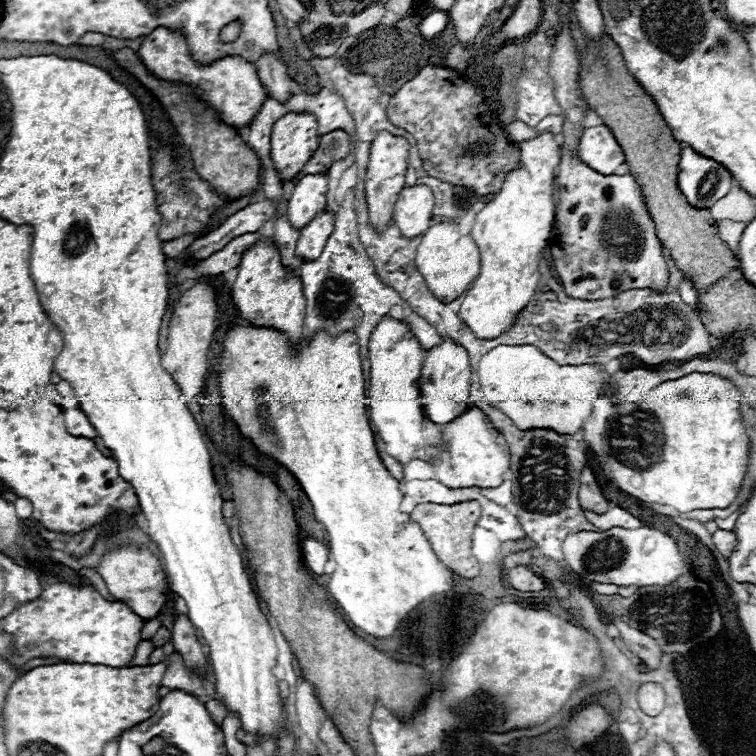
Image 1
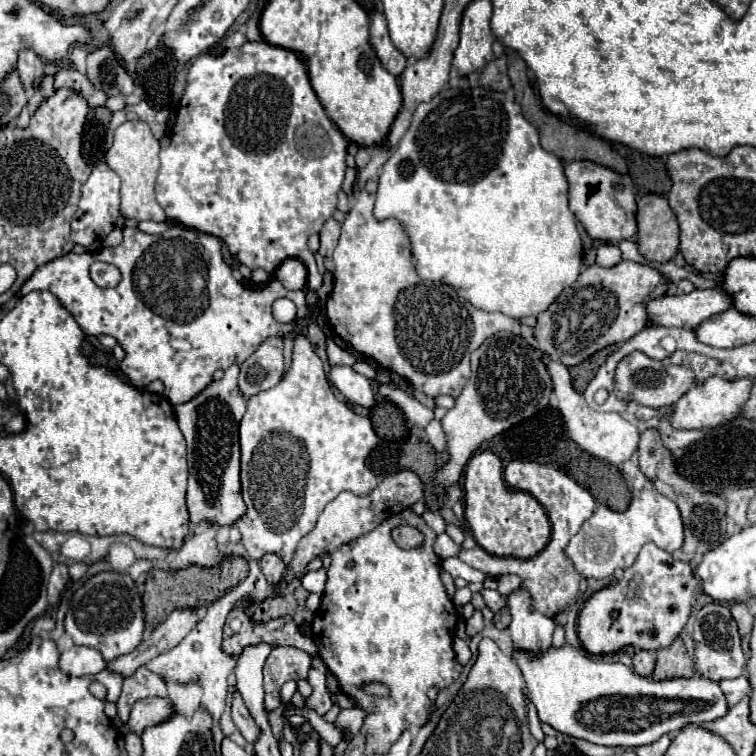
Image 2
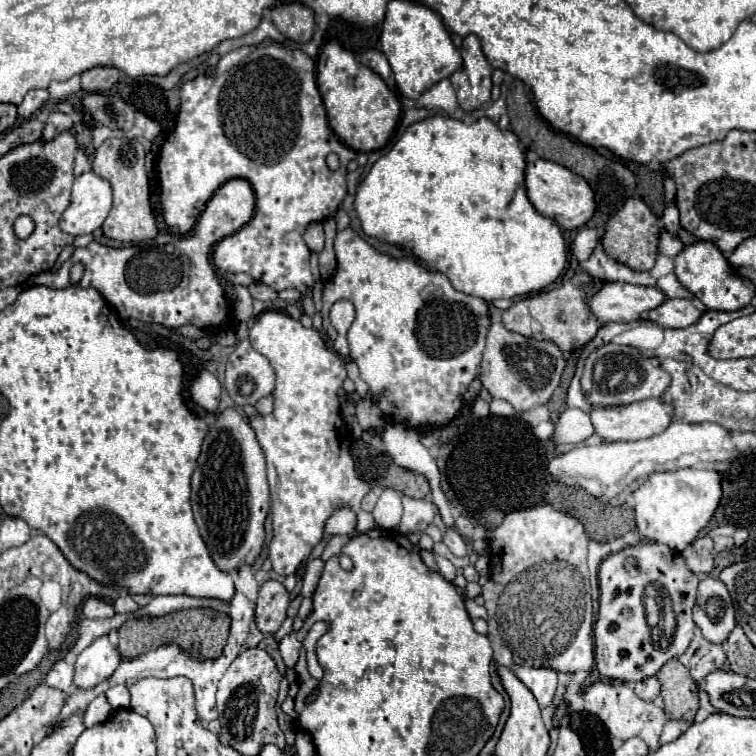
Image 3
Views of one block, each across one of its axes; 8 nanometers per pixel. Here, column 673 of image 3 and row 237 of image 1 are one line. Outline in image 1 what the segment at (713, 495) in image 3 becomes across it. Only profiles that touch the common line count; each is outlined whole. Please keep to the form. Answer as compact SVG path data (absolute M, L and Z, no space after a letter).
M540 132L536 138L514 142L520 152L520 164L504 176L500 192L476 214L472 240L480 248L480 274L470 284L460 306L460 318L478 338L496 338L528 304L538 286L538 254L548 246L554 224L552 182L560 162L560 144L552 132Z

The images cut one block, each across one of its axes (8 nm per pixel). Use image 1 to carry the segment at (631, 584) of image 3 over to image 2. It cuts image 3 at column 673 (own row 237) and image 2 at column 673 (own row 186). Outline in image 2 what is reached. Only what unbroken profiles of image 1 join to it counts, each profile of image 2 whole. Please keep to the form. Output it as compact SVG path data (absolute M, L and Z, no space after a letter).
M646 542L636 558L636 562L624 570L622 580L618 580L614 586L602 588L594 592L578 616L578 638L590 654L614 654L620 652L626 646L638 648L638 650L658 650L664 646L670 646L672 640L680 634L684 624L688 622L690 610L696 604L700 582L694 576L688 562L678 562L672 558L670 552L660 550L654 542Z

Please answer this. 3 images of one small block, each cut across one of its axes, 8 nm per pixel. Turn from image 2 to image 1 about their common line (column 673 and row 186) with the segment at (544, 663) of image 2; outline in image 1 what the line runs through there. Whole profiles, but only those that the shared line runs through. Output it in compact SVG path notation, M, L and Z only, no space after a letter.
M690 146L682 148L678 162L678 188L694 208L710 208L716 200L728 194L734 178L732 174Z

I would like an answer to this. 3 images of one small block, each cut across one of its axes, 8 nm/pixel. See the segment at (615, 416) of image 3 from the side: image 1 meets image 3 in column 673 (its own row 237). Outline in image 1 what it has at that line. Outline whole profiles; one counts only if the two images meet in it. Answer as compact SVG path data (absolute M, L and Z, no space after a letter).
M416 184L402 188L394 206L394 224L404 236L416 238L432 226L434 194L428 186Z

